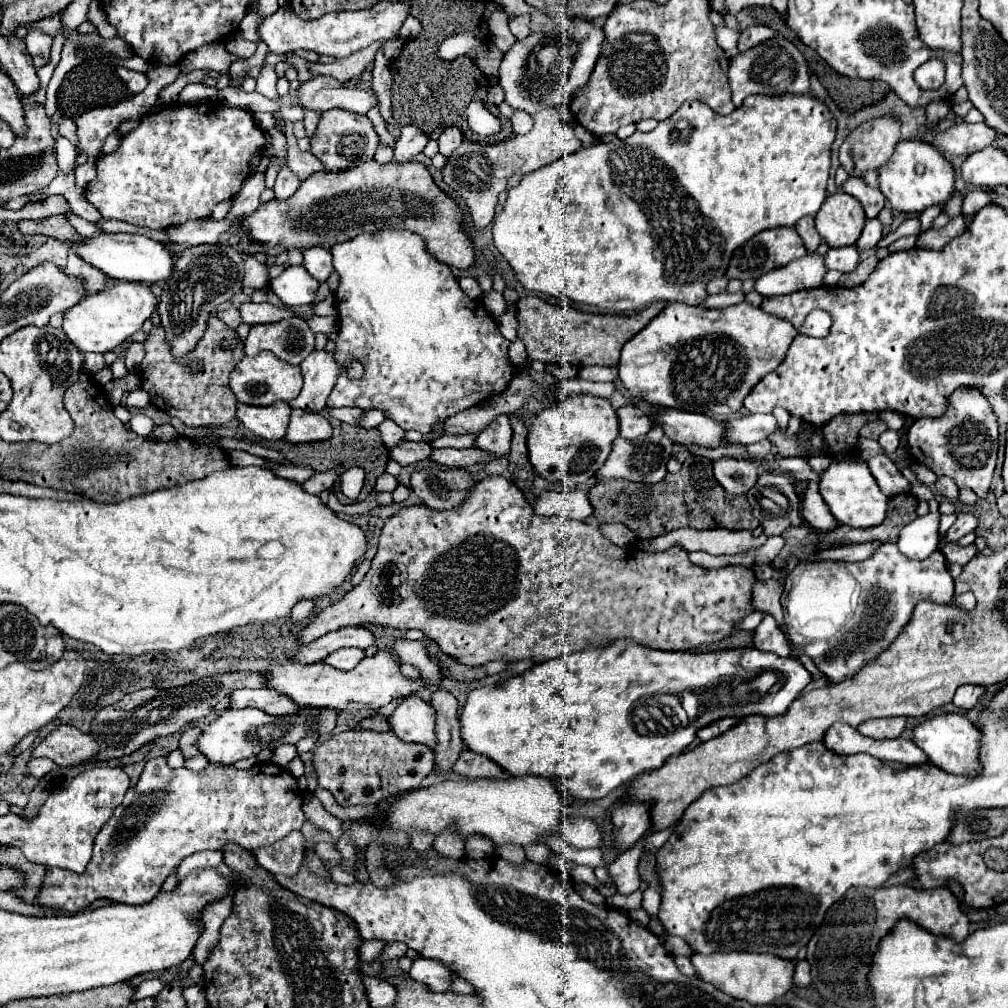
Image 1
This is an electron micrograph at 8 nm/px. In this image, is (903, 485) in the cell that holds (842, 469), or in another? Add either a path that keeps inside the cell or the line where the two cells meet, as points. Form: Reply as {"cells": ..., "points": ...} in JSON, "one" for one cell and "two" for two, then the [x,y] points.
{"cells":"two","points":[[866,462],[881,490],[890,497]]}

